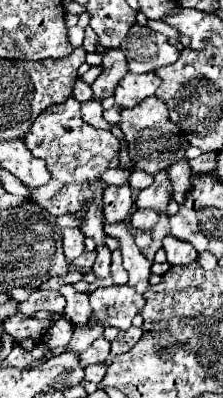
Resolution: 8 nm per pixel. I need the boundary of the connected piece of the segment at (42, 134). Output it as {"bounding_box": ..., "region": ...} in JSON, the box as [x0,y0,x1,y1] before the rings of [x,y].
{"bounding_box":[24,97,120,277],"region":[[[68,97],[60,105],[50,105],[46,111],[42,111],[36,121],[30,125],[28,133],[24,135],[26,147],[32,151],[34,157],[40,157],[46,161],[46,167],[50,171],[48,185],[36,187],[30,191],[30,201],[52,215],[76,215],[82,219],[82,233],[86,237],[92,237],[96,241],[96,261],[92,271],[98,277],[110,275],[110,249],[106,247],[104,239],[104,187],[108,187],[98,175],[108,169],[108,163],[118,157],[120,141],[104,129],[96,129],[90,123],[86,123],[80,115],[80,101],[74,97]]]}

